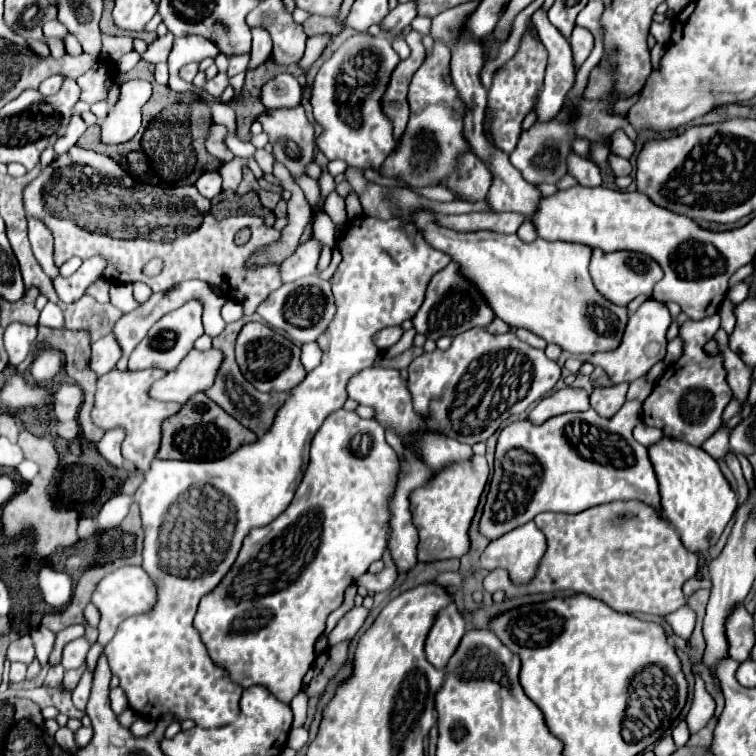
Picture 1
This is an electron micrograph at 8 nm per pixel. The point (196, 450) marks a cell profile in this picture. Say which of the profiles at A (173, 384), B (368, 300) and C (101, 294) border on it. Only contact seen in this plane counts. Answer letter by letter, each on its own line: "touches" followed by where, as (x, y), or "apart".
A: touches (192, 395)
B: touches (208, 460)
C: apart

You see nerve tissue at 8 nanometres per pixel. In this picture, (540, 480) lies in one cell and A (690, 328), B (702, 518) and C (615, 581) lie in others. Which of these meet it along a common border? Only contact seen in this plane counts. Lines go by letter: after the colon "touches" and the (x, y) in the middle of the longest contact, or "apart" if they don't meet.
A: touches (642, 412)
B: touches (655, 477)
C: touches (597, 505)

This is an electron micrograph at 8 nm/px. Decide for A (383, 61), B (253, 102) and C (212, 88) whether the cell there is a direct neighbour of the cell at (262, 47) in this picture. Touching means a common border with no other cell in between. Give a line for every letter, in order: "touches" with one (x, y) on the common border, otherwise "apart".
A: apart
B: touches (261, 64)
C: apart

